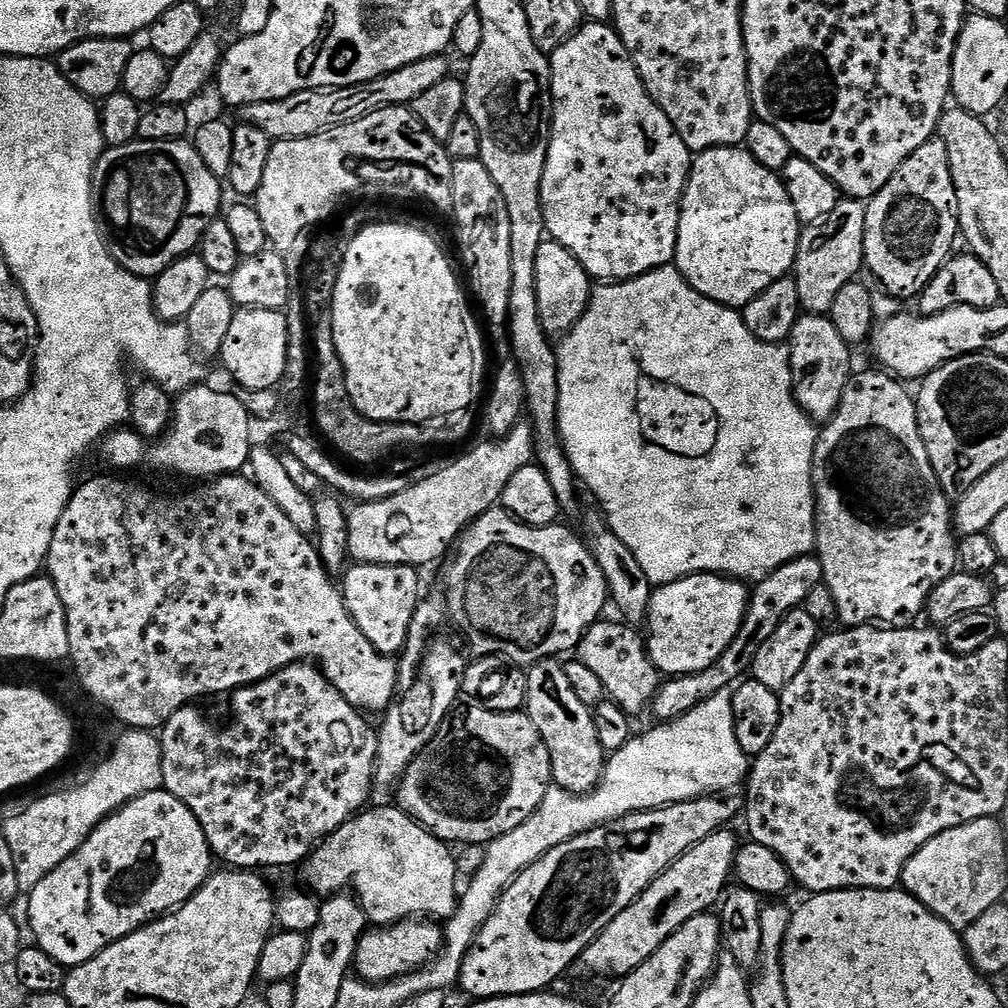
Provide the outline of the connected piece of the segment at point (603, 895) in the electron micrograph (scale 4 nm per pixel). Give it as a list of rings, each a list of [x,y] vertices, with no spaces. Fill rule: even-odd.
[[[716,794],[700,796],[697,800],[687,800],[681,804],[665,804],[662,808],[651,808],[645,812],[631,812],[625,816],[619,816],[617,820],[612,820],[608,824],[600,825],[599,828],[570,838],[570,842],[562,842],[562,846],[554,846],[549,852],[542,854],[542,858],[535,860],[529,868],[518,873],[514,878],[514,882],[504,889],[500,900],[490,914],[490,918],[480,927],[480,933],[476,935],[476,941],[464,956],[458,981],[459,991],[464,991],[466,995],[472,996],[471,998],[476,1000],[489,1000],[495,996],[525,996],[531,992],[542,992],[551,989],[553,987],[552,983],[567,968],[569,971],[575,965],[576,960],[582,954],[582,950],[586,950],[586,946],[590,946],[594,942],[594,938],[598,938],[598,934],[602,934],[602,930],[606,930],[606,926],[610,926],[610,922],[614,922],[614,918],[618,918],[618,914],[622,914],[622,910],[626,910],[626,906],[630,906],[630,902],[637,900],[646,890],[646,886],[650,886],[650,882],[654,882],[654,878],[662,875],[679,856],[686,854],[686,850],[690,850],[698,842],[702,842],[702,838],[710,838],[710,834],[727,829],[731,825],[728,823],[739,812],[741,815],[742,800],[741,797],[739,800],[736,794],[728,794],[723,798]]]

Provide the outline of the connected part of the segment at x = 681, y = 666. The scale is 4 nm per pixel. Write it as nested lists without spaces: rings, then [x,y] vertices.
[[[695,572],[693,576],[659,585],[650,598],[646,621],[648,656],[654,662],[656,669],[665,677],[671,678],[704,672],[710,666],[714,666],[714,662],[722,658],[726,646],[734,642],[734,634],[738,634],[746,618],[749,595],[750,588],[745,581],[733,580],[730,576],[720,576],[716,572]]]

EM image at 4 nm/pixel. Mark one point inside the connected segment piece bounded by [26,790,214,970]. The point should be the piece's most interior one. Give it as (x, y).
(145, 860)

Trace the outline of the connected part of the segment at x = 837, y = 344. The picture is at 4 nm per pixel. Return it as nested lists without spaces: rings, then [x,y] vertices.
[[[801,314],[786,341],[792,371],[792,393],[798,406],[817,425],[823,426],[836,415],[848,379],[854,375],[853,349],[834,330],[834,322],[824,314]]]

